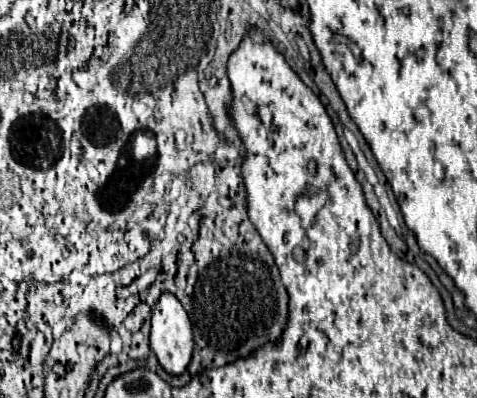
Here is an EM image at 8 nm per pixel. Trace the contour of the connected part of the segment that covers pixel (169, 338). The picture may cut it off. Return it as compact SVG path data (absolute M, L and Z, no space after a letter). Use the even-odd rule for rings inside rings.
M163 292L159 302L155 304L153 318L151 318L151 350L157 354L159 364L169 374L183 374L187 364L191 362L193 354L193 328L189 322L189 316L175 294Z

